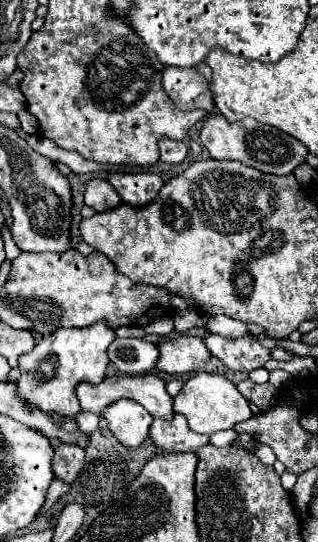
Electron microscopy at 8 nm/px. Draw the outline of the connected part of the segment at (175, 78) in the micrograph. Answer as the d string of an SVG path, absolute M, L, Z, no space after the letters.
M165 67L163 71L163 89L175 107L183 111L203 109L207 113L215 111L213 95L209 89L209 81L201 73L185 73L195 69L183 67Z

